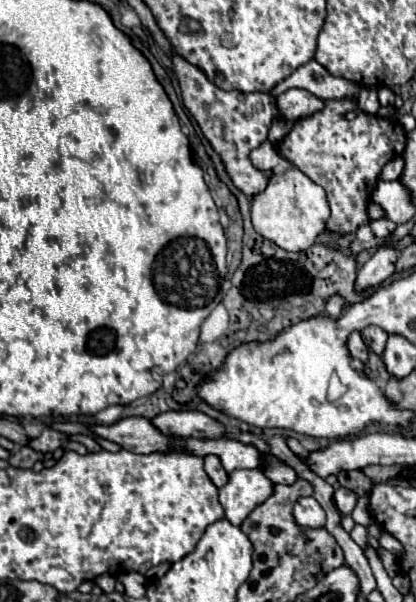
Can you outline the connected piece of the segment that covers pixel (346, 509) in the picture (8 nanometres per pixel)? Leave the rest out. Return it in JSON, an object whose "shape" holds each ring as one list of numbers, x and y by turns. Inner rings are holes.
{"shape":[[339,488,339,490,335,492,333,500,335,500,337,510,339,510,341,514,345,514,345,516,351,514,353,508,357,506,357,494,353,494,353,492,347,490,347,488]]}

